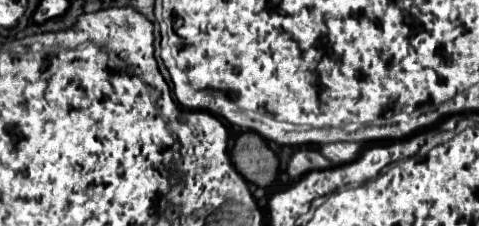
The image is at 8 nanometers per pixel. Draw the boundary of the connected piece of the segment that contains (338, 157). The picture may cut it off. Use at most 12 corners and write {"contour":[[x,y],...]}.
{"contour":[[330,142],[320,146],[334,166],[352,162],[360,154],[356,142]]}

